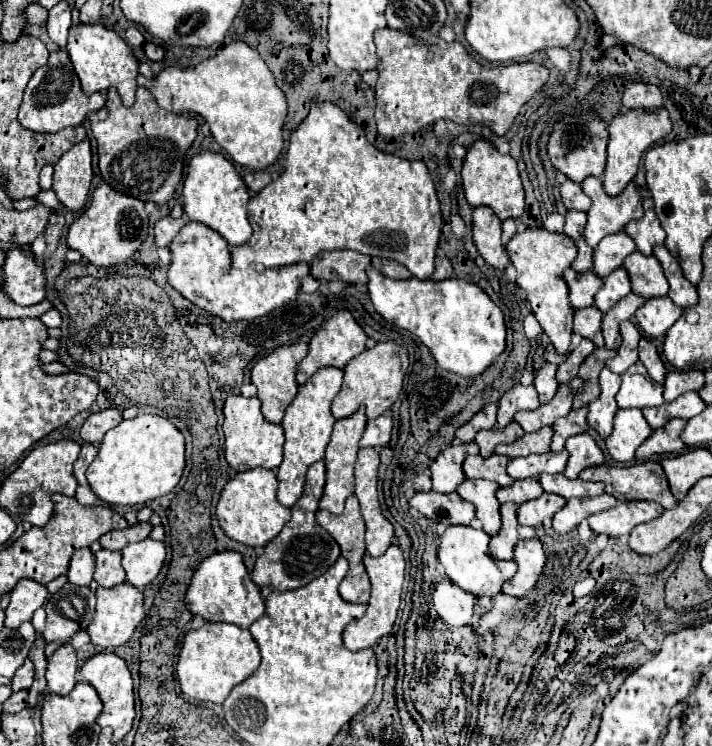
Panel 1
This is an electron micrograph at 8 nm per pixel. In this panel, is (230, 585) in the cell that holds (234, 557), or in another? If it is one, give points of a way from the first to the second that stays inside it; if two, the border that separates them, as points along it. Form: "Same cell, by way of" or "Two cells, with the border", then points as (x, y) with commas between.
Same cell, by way of (233, 571)

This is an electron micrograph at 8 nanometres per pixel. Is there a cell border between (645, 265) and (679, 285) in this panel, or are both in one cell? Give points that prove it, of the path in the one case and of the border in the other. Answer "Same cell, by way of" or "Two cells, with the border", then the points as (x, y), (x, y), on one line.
Two cells, with the border (652, 255), (656, 256), (656, 258), (660, 261), (661, 267), (663, 268), (665, 279), (668, 281), (669, 284), (668, 295)

